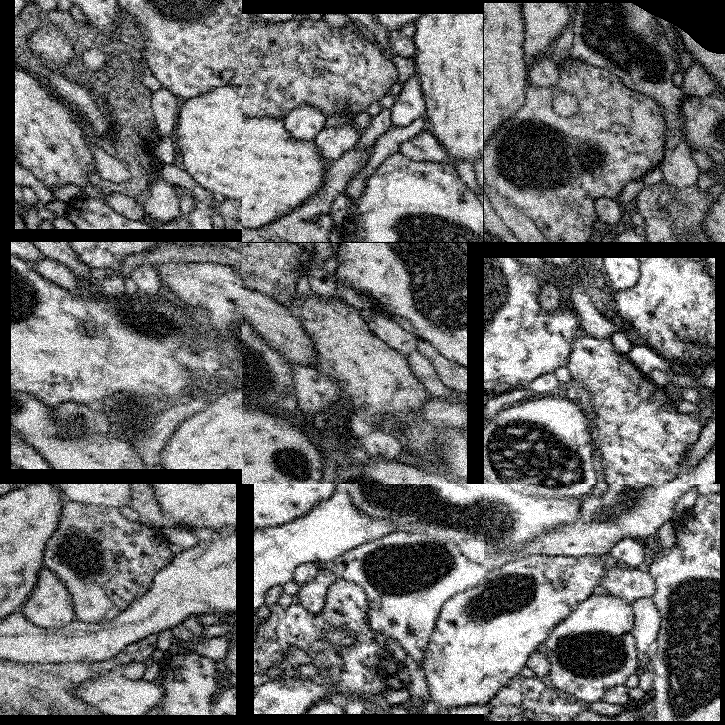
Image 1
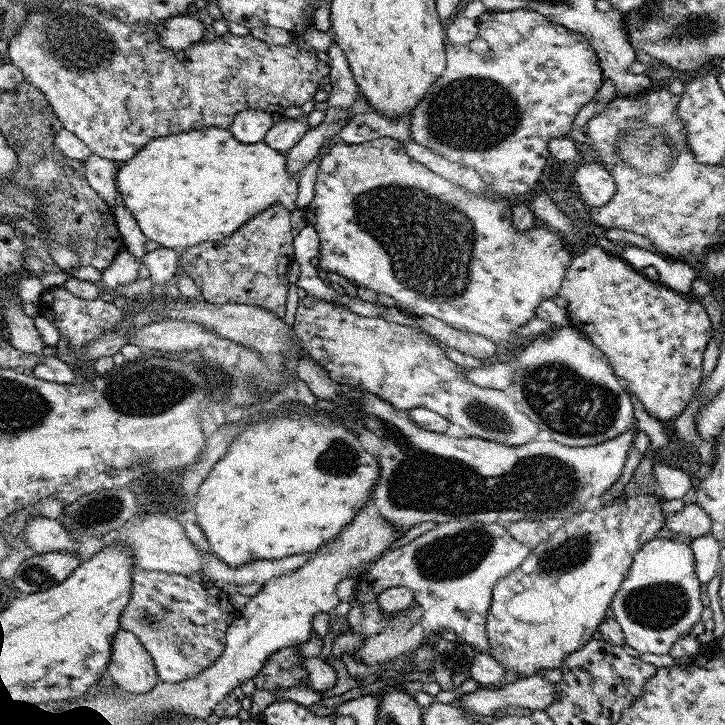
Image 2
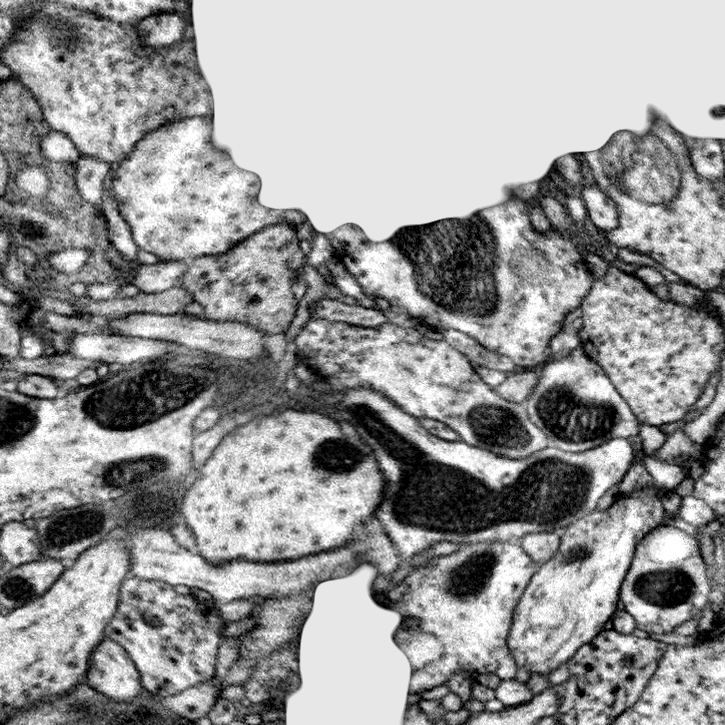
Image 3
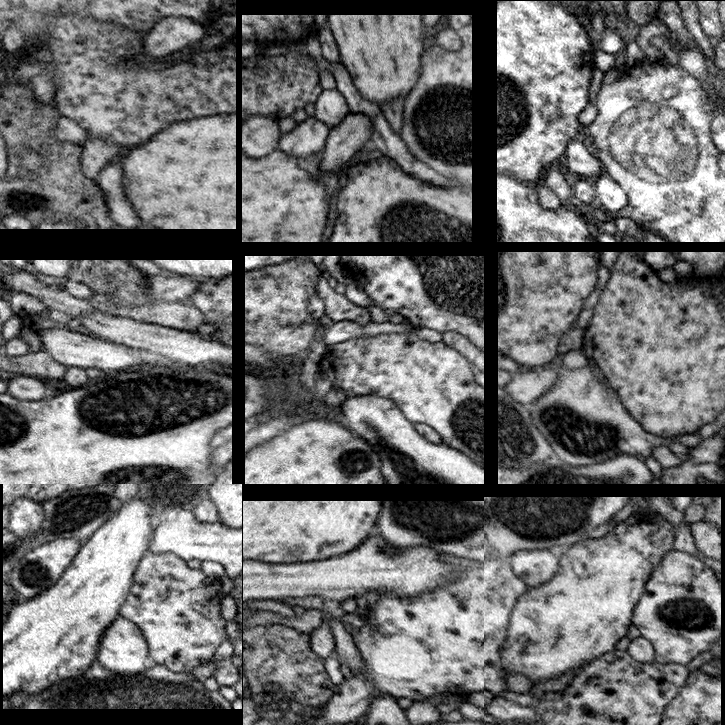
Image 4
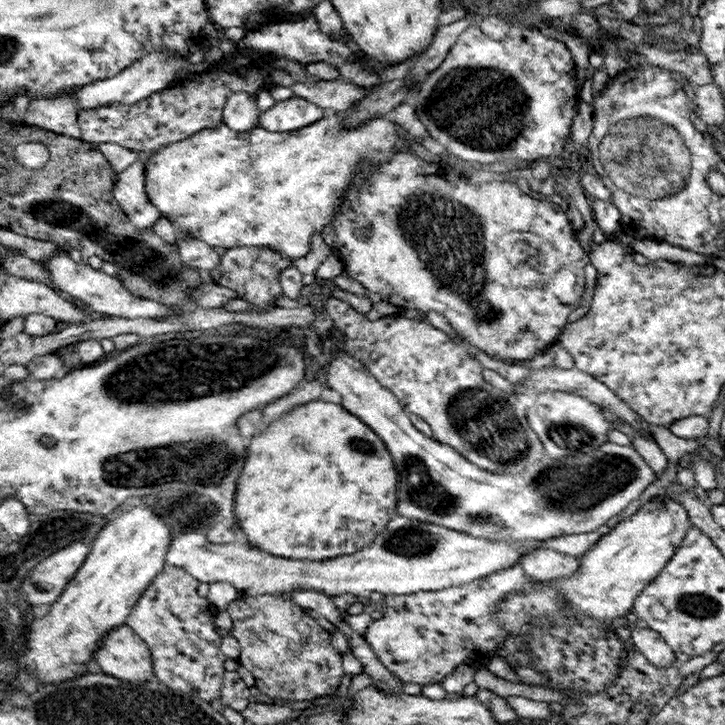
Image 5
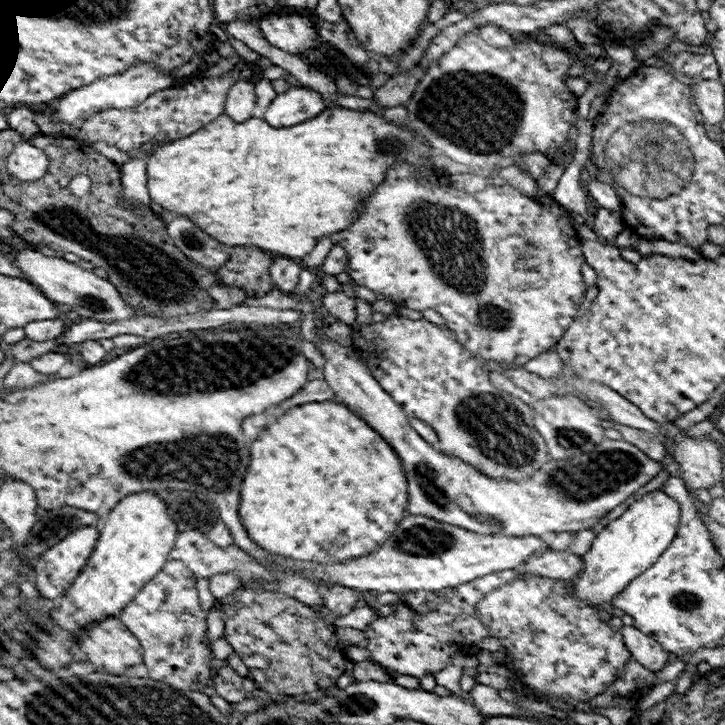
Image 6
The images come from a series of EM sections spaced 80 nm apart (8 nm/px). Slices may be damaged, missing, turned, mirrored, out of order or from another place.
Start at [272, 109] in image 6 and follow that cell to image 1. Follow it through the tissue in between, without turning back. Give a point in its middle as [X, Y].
[334, 142]

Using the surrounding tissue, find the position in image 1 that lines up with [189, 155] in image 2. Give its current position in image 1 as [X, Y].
[242, 134]

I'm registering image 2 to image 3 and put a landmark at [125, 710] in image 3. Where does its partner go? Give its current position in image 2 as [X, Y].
[140, 697]

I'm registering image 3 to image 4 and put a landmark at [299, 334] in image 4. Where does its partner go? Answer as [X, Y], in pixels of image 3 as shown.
[277, 315]

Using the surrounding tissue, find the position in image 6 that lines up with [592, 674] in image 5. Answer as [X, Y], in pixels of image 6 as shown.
[579, 669]

